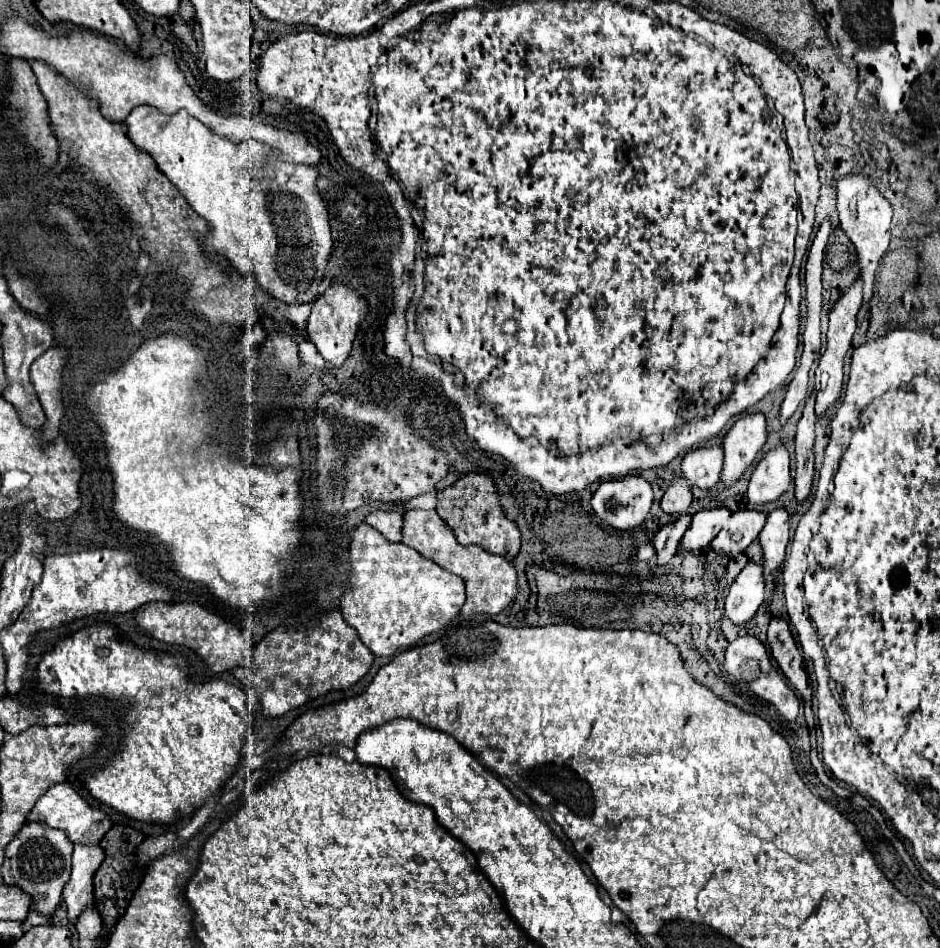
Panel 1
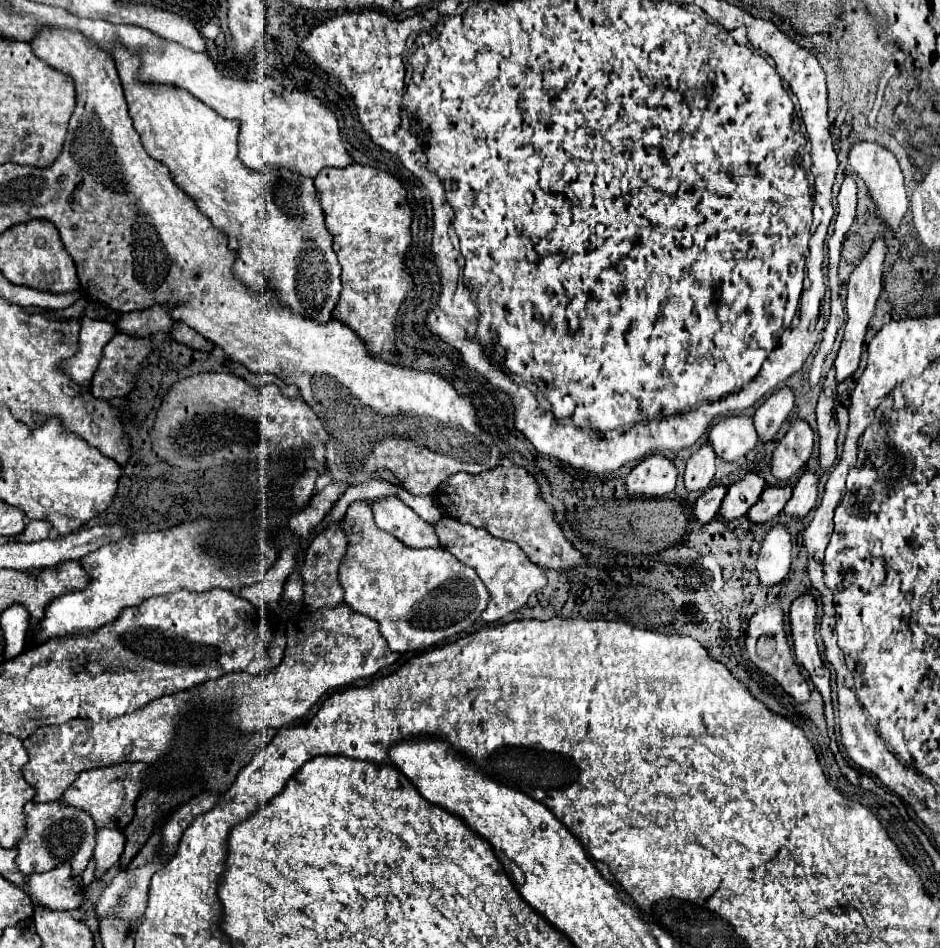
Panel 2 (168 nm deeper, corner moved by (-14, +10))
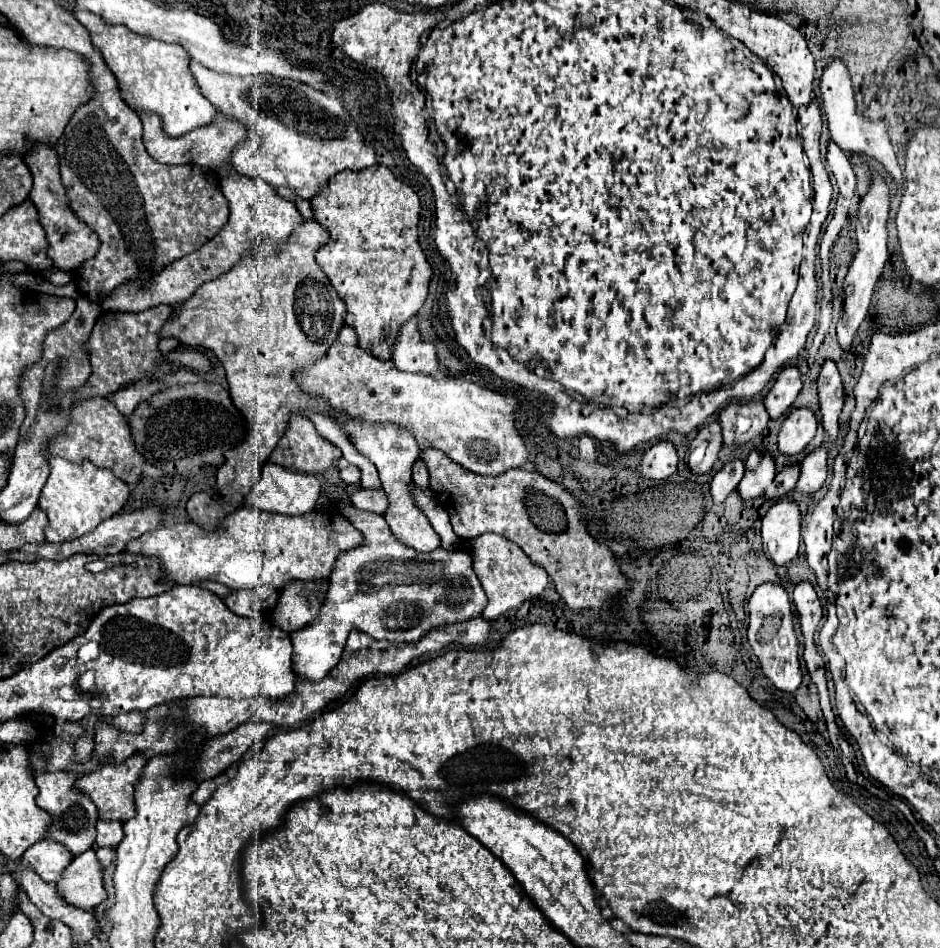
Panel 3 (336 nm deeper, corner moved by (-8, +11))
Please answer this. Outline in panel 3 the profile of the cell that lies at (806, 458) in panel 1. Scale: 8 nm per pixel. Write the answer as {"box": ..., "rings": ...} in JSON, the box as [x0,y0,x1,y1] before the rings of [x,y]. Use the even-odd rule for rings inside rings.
{"box":[818,360,844,440],"rings":[[[826,360],[822,364],[820,376],[818,376],[818,396],[820,396],[824,430],[830,436],[830,440],[836,440],[838,418],[844,406],[844,386],[834,360]]]}

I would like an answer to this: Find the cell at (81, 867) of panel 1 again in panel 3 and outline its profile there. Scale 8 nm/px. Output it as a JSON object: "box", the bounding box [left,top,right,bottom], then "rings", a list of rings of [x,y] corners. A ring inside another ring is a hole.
{"box":[96,820,124,848],"rings":[[[98,820],[96,824],[96,844],[98,846],[112,846],[116,848],[120,844],[120,840],[124,838],[124,832],[122,832],[122,824],[120,822],[106,822],[106,820]]]}

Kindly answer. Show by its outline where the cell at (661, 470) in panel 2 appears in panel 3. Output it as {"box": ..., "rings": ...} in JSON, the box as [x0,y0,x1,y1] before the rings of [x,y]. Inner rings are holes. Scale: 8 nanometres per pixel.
{"box":[640,440,678,480],"rings":[[[670,440],[656,442],[640,462],[640,474],[642,478],[650,480],[668,480],[672,474],[676,474],[678,466],[678,452]]]}

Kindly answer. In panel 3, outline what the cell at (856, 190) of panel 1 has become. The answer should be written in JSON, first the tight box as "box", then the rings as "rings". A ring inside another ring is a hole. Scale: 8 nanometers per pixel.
{"box":[820,58,902,188],"rings":[[[832,58],[828,62],[828,66],[824,68],[824,74],[820,78],[820,96],[822,96],[822,108],[826,114],[826,122],[828,122],[832,140],[846,152],[864,154],[864,156],[878,160],[886,168],[886,172],[890,174],[896,188],[902,188],[902,170],[898,168],[898,160],[896,160],[894,148],[890,144],[886,126],[882,124],[882,120],[870,120],[856,110],[852,80],[850,80],[850,72],[848,72],[848,66],[844,60]]]}

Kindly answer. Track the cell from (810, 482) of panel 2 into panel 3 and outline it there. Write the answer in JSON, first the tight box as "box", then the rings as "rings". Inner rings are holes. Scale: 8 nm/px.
{"box":[796,446,830,494],"rings":[[[820,446],[802,460],[800,480],[796,484],[796,490],[812,494],[818,488],[822,488],[822,484],[826,482],[826,476],[828,476],[828,454],[830,454],[830,450],[826,446]]]}

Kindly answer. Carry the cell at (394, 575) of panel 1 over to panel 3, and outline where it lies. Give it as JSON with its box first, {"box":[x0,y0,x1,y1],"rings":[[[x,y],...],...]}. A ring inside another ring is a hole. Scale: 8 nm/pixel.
{"box":[290,502,488,682],"rings":[[[344,502],[340,506],[340,512],[350,518],[350,522],[364,534],[364,544],[344,552],[334,566],[334,572],[330,576],[330,586],[326,600],[318,612],[318,616],[308,622],[308,626],[296,630],[290,634],[292,640],[292,668],[298,676],[318,682],[322,680],[338,662],[340,654],[344,650],[346,638],[350,630],[366,632],[368,636],[376,640],[388,640],[388,642],[418,642],[430,628],[442,626],[442,624],[454,624],[464,622],[470,618],[476,618],[482,614],[488,598],[482,590],[482,584],[478,576],[472,570],[472,556],[464,550],[432,550],[426,554],[418,554],[410,546],[404,546],[390,530],[386,520],[374,512],[362,512],[354,508],[350,502]]]}

